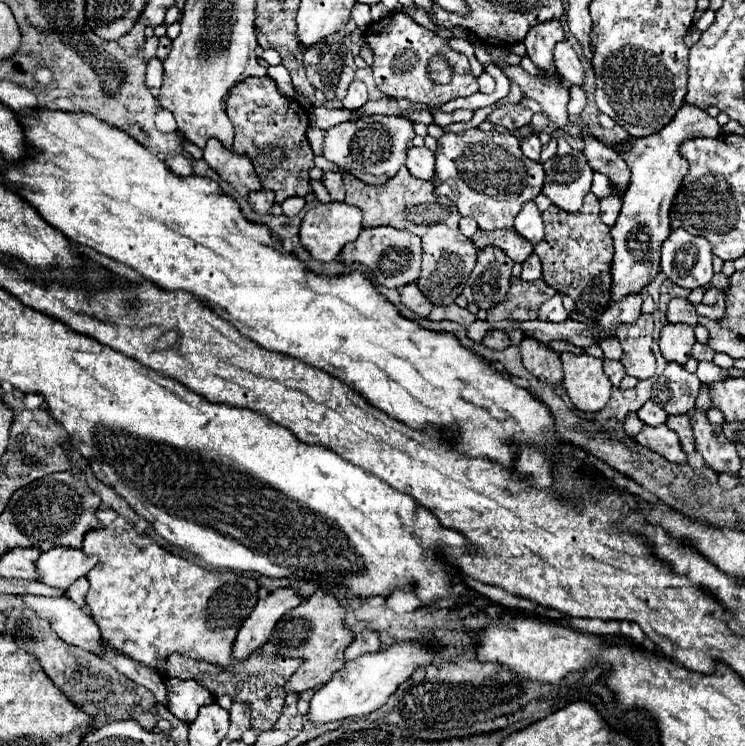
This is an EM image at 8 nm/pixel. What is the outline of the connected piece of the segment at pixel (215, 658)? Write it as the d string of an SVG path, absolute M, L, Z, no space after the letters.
M115 518L105 528L89 530L83 536L83 552L87 556L97 556L99 562L89 570L89 592L85 594L91 618L101 630L101 646L113 648L127 658L141 662L143 666L157 668L157 658L169 658L173 652L185 654L187 658L227 666L231 644L245 622L245 618L255 608L257 582L253 576L235 572L213 572L187 562L179 556L169 554L165 548L157 546L151 538L139 536L131 524L123 518Z

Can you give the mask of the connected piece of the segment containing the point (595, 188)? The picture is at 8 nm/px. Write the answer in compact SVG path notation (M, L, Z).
M593 172L593 181L590 190L597 198L603 198L611 194L611 182L607 182L607 176L599 172Z

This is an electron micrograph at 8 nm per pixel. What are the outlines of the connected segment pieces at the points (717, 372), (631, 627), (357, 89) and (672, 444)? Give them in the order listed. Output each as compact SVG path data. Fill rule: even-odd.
M699 362L699 368L697 368L697 378L707 384L707 382L715 382L715 380L725 380L729 378L727 370L725 368L719 368L711 362Z
M621 622L621 630L619 630L623 636L629 636L633 642L641 644L645 640L645 632L635 624L635 622Z
M353 80L349 90L347 90L347 96L343 98L343 106L345 108L359 108L367 102L367 86L361 82L361 80Z
M667 424L643 426L643 430L635 436L635 440L641 446L651 448L653 452L661 454L669 462L675 462L675 464L685 464L687 462L687 454L681 448L679 436L673 430L669 430Z

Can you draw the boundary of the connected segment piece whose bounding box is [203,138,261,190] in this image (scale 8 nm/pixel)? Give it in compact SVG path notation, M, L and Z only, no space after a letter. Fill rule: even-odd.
M211 138L203 150L205 162L219 172L219 176L231 182L235 188L259 190L259 176L245 154L237 154L231 148L225 148L219 140Z

